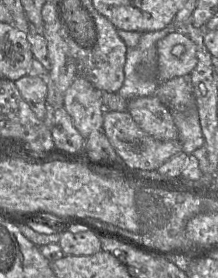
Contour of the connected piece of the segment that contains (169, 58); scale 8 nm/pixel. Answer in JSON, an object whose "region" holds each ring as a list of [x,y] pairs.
{"region":[[[174,30],[160,39],[157,44],[157,70],[155,82],[158,84],[175,77],[191,74],[197,65],[197,49],[195,43],[182,30]]]}

